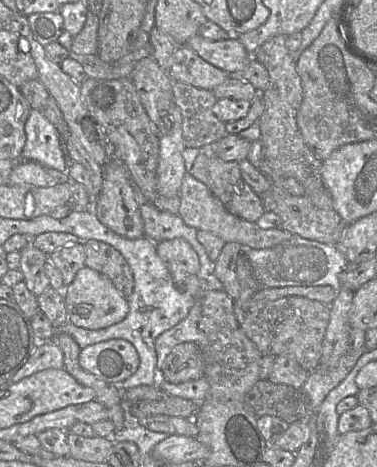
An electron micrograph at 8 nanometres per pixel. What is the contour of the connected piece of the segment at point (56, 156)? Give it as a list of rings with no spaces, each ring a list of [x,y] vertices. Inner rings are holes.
[[[32,110],[25,123],[26,142],[23,161],[35,161],[46,167],[59,181],[68,181],[68,157],[57,128],[41,111]]]

